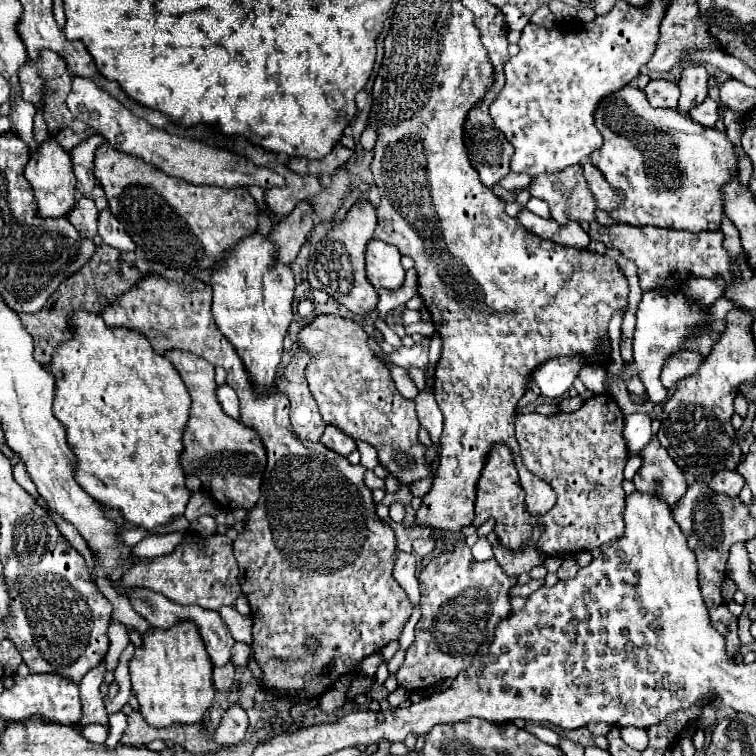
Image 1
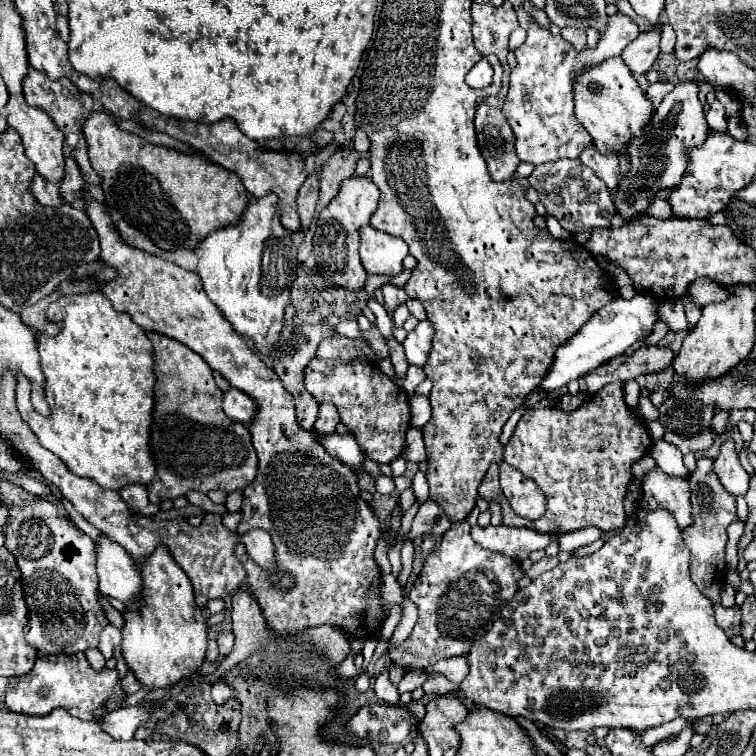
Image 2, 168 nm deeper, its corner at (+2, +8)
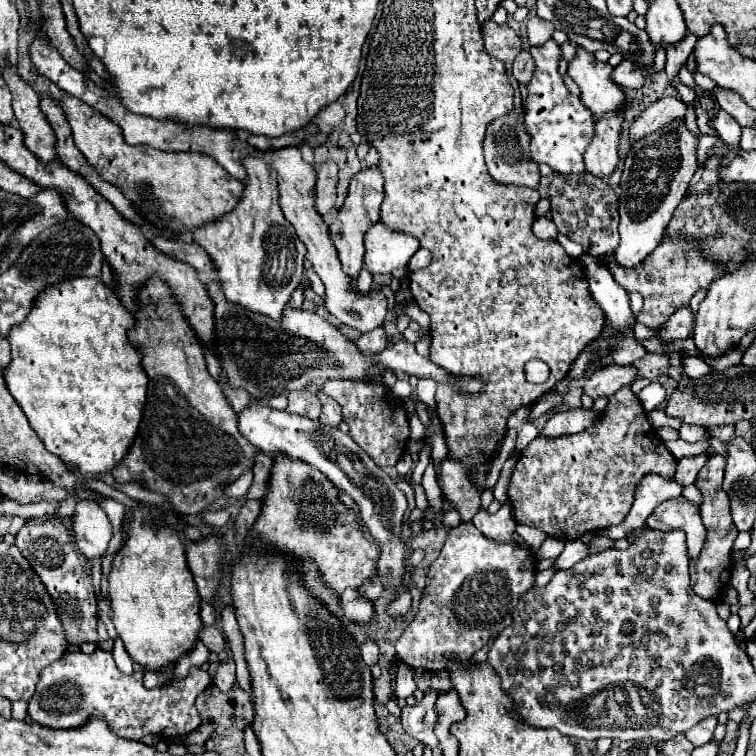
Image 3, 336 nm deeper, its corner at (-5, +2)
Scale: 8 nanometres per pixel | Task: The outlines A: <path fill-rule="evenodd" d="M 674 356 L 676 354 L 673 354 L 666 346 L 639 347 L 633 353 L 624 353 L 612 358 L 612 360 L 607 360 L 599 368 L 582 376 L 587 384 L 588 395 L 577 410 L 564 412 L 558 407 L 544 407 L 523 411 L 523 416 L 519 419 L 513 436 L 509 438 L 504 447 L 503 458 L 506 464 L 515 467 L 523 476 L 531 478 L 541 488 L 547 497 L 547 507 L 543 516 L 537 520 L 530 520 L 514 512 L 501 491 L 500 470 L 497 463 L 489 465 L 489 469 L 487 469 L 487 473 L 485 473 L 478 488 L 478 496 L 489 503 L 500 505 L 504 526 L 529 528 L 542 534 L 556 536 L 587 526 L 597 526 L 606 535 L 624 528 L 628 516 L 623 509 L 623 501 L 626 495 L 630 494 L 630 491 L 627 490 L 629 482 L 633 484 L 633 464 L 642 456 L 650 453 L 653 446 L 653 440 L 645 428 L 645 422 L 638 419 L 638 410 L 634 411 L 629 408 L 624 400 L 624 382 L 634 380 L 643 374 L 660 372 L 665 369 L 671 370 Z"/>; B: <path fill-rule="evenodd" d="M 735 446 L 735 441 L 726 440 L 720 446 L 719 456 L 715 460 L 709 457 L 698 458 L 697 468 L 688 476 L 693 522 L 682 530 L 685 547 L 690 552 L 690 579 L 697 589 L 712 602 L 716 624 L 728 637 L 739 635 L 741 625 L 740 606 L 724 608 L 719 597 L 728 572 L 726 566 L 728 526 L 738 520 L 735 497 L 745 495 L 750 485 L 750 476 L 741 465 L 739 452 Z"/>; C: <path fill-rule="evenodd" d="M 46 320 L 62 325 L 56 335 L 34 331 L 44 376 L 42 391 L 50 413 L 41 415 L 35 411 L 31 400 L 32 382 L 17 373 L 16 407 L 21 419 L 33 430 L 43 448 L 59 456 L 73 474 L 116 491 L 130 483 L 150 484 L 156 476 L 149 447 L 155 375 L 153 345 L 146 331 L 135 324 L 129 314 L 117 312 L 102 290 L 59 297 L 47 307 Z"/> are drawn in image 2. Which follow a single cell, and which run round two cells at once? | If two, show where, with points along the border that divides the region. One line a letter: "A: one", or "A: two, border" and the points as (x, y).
A: two, border (623, 382), (613, 380), (597, 393), (587, 396)
B: two, border (714, 460), (712, 463), (714, 473), (720, 484), (734, 497)
C: one

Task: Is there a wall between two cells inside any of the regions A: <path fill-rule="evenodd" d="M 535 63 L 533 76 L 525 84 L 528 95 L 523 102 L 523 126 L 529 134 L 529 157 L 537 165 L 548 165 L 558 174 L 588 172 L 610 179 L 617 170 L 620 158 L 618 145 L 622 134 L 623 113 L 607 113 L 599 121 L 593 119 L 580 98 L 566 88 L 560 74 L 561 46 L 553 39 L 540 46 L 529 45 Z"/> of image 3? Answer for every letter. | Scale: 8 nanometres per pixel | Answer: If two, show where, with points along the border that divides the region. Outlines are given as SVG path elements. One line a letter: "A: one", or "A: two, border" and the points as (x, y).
A: two, border (595, 121), (594, 135), (583, 153), (585, 170)

